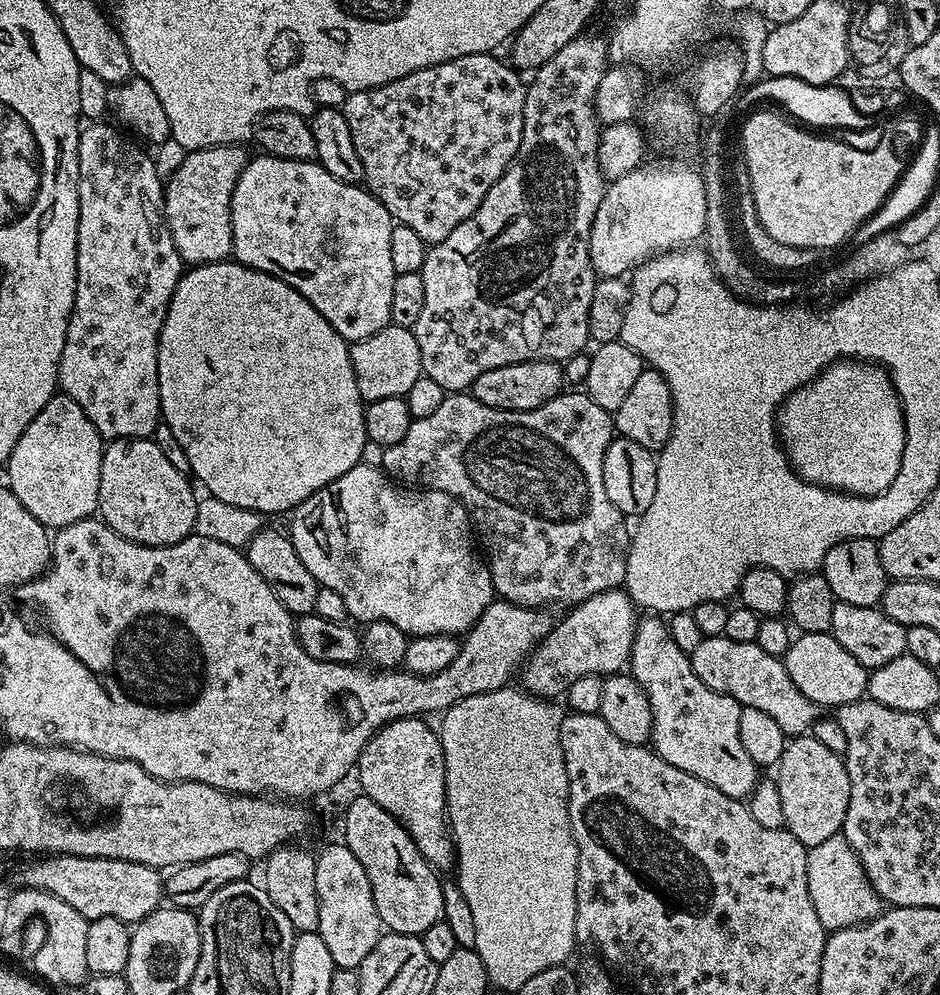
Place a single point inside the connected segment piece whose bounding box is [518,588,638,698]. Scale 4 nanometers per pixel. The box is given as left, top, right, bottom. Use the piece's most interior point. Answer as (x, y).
(596, 639)

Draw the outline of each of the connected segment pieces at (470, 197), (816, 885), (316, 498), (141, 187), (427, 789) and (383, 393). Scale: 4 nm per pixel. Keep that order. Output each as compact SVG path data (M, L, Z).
M479 52L466 54L462 58L454 58L441 64L432 64L429 68L419 68L377 88L361 88L358 92L349 92L347 100L342 105L344 117L350 126L350 138L354 138L358 158L362 158L363 183L373 196L377 196L382 201L395 223L410 226L410 230L415 230L418 238L422 238L429 246L442 242L442 238L447 238L453 232L454 226L462 226L462 222L466 222L466 218L470 218L470 214L478 210L490 186L494 186L494 182L498 182L498 178L502 178L504 171L512 165L518 146L522 142L526 84L525 81L520 81L521 73L513 68L511 63L504 61L503 64L498 57L499 55L490 52Z
M843 835L826 838L826 842L808 849L806 874L814 910L818 910L818 918L825 930L864 924L880 915L881 898L874 890L874 886L870 886L860 859L854 854L851 846L844 841Z
M358 463L350 470L346 470L346 474L342 474L342 478L330 482L325 488L318 490L313 496L302 501L298 507L292 509L290 519L292 519L292 529L290 529L292 545L298 558L302 558L306 570L310 570L310 574L314 574L320 587L336 591L342 598L342 602L346 602L346 610L353 621L385 620L392 622L410 638L433 636L434 634L459 637L461 634L467 633L468 629L473 628L480 615L486 610L486 606L492 604L494 593L490 570L483 559L477 556L476 560L475 554L472 553L474 529L468 519L468 511L453 496L447 496L445 492L409 490L407 487L393 482L381 469Z
M88 122L80 129L76 293L66 346L62 346L58 388L82 406L105 441L142 440L151 437L162 422L158 342L170 298L182 275L182 261L164 219L164 184L155 162L135 139L127 140L115 123L102 123Z
M408 716L405 720L395 720L382 726L372 735L370 742L366 742L360 761L356 763L354 776L360 779L359 791L378 802L382 810L390 813L408 831L428 865L437 873L448 874L456 867L456 846L452 843L446 815L446 762L437 729L424 723L428 722Z
M389 322L378 334L362 338L351 345L352 369L360 396L366 402L378 398L407 397L410 386L421 376L420 355L415 331Z

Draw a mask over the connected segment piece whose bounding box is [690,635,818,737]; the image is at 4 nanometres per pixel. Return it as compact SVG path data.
M706 636L703 642L690 653L694 674L710 686L710 690L718 690L718 694L726 694L734 698L740 705L754 710L762 710L782 726L789 737L807 733L818 719L818 705L810 702L798 686L790 679L783 659L774 654L766 654L762 646L755 642L734 642L725 636Z

